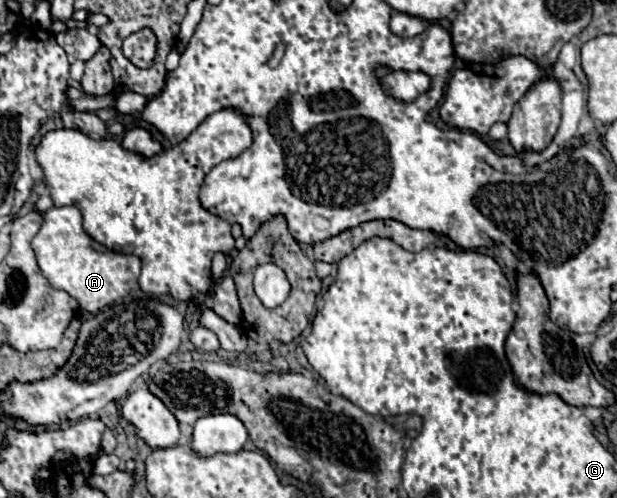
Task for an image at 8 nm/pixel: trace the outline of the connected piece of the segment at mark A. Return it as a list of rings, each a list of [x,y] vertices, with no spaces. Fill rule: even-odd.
[[[51,207],[43,213],[43,225],[33,237],[33,251],[39,267],[53,289],[67,291],[79,301],[81,311],[97,313],[113,301],[125,297],[135,285],[141,271],[141,261],[135,255],[111,253],[101,243],[95,243],[81,227],[81,211],[77,207]]]

